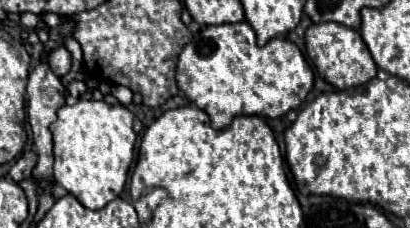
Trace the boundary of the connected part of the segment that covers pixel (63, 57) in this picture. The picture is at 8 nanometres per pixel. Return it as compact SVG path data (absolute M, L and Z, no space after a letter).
M65 47L51 49L47 55L47 65L57 77L63 77L71 69L71 53Z

